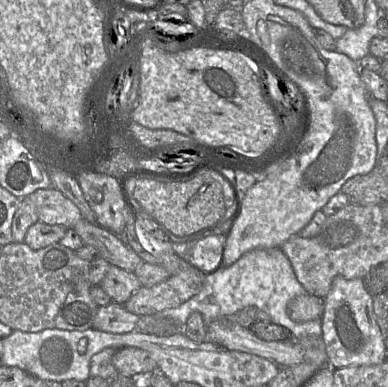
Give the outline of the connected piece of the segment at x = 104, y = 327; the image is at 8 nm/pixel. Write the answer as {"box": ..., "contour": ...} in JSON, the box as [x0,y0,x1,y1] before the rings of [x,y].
{"box":[93,302,139,333],"contour":[[[111,302],[107,306],[98,307],[93,322],[93,329],[113,333],[129,333],[137,329],[139,316],[129,312],[123,304]]]}

